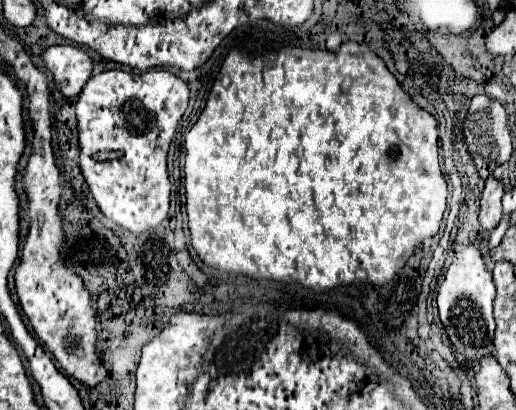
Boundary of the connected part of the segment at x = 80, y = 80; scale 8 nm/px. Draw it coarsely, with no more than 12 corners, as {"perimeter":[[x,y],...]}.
{"perimeter":[[51,46],[43,62],[57,90],[79,96],[93,72],[77,46]]}

